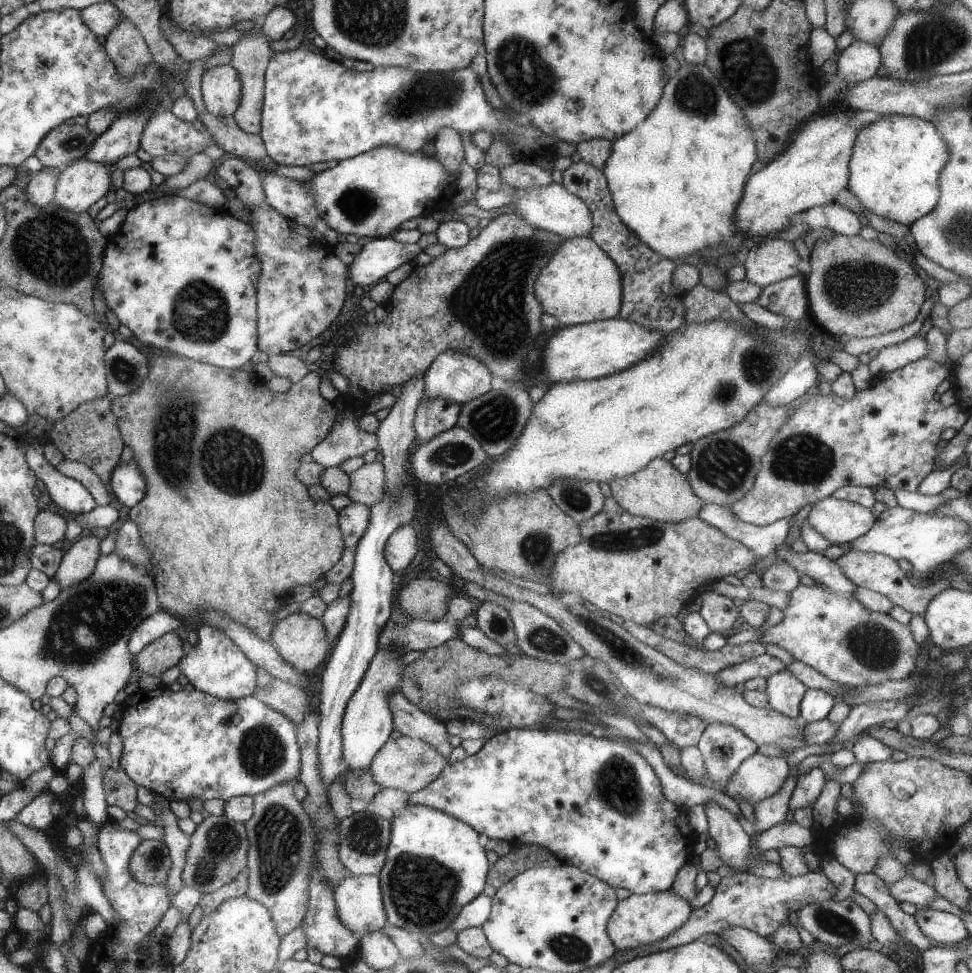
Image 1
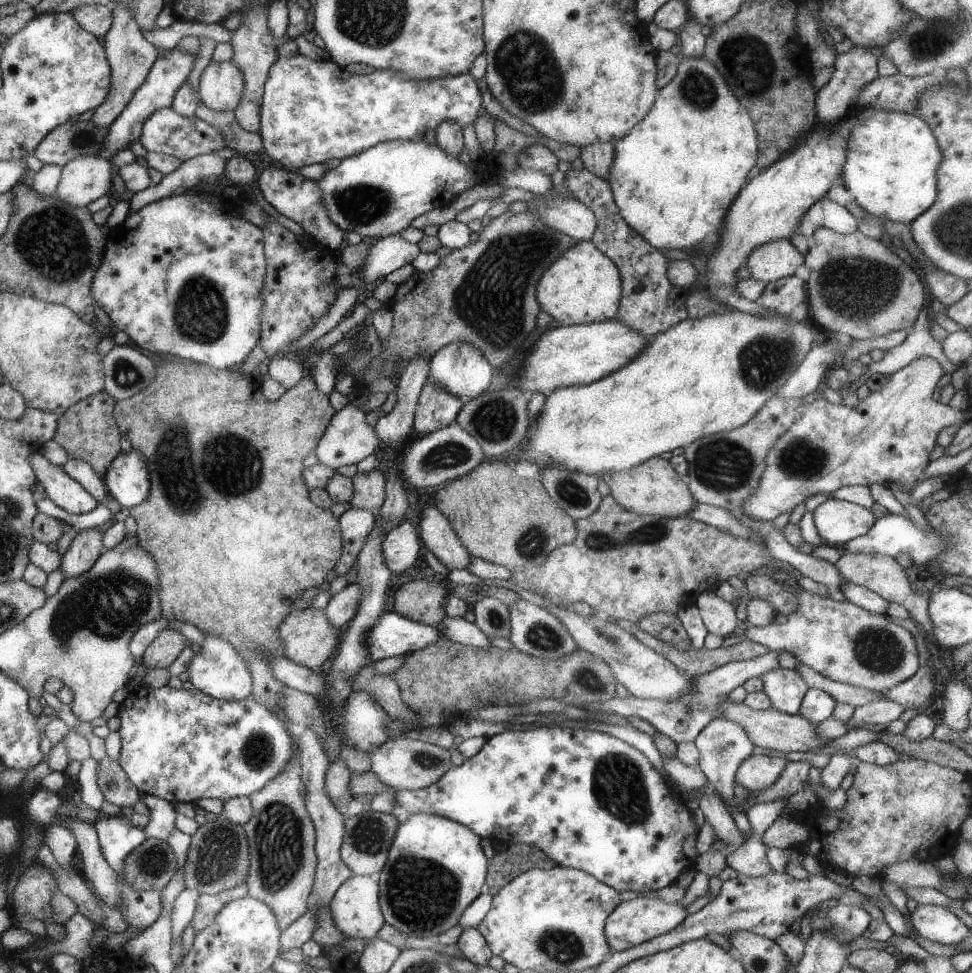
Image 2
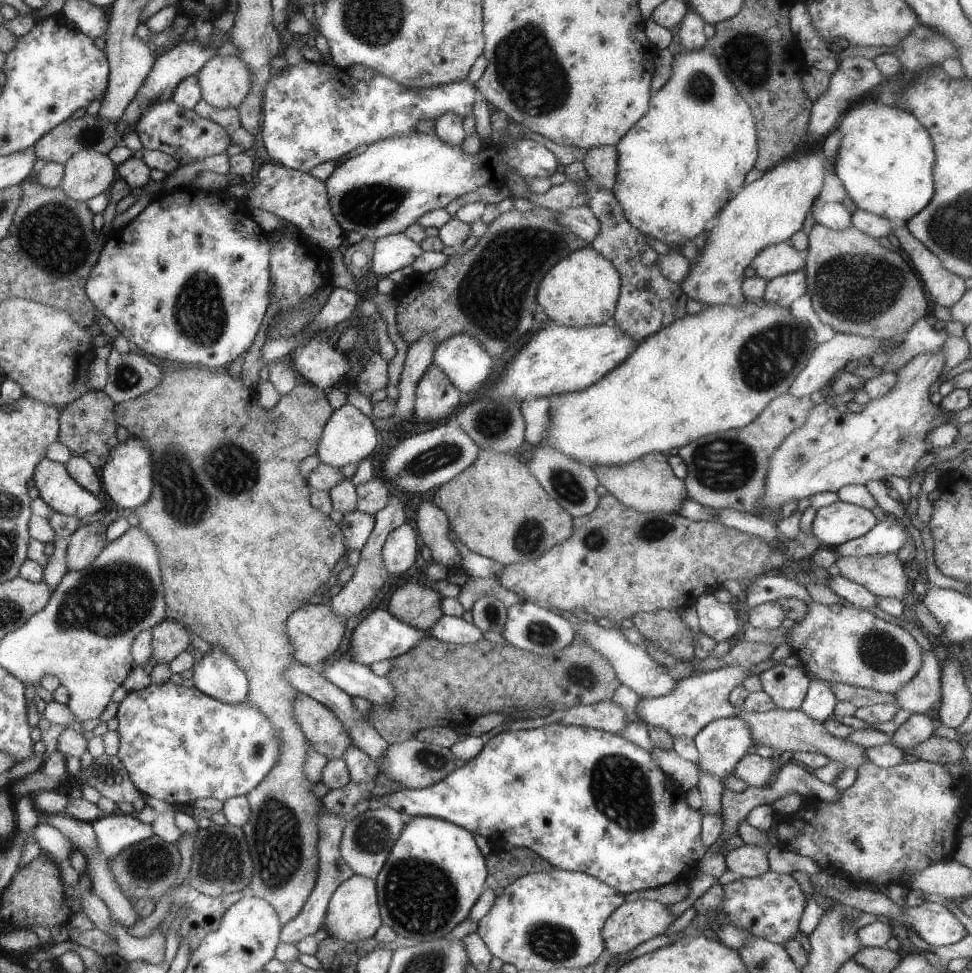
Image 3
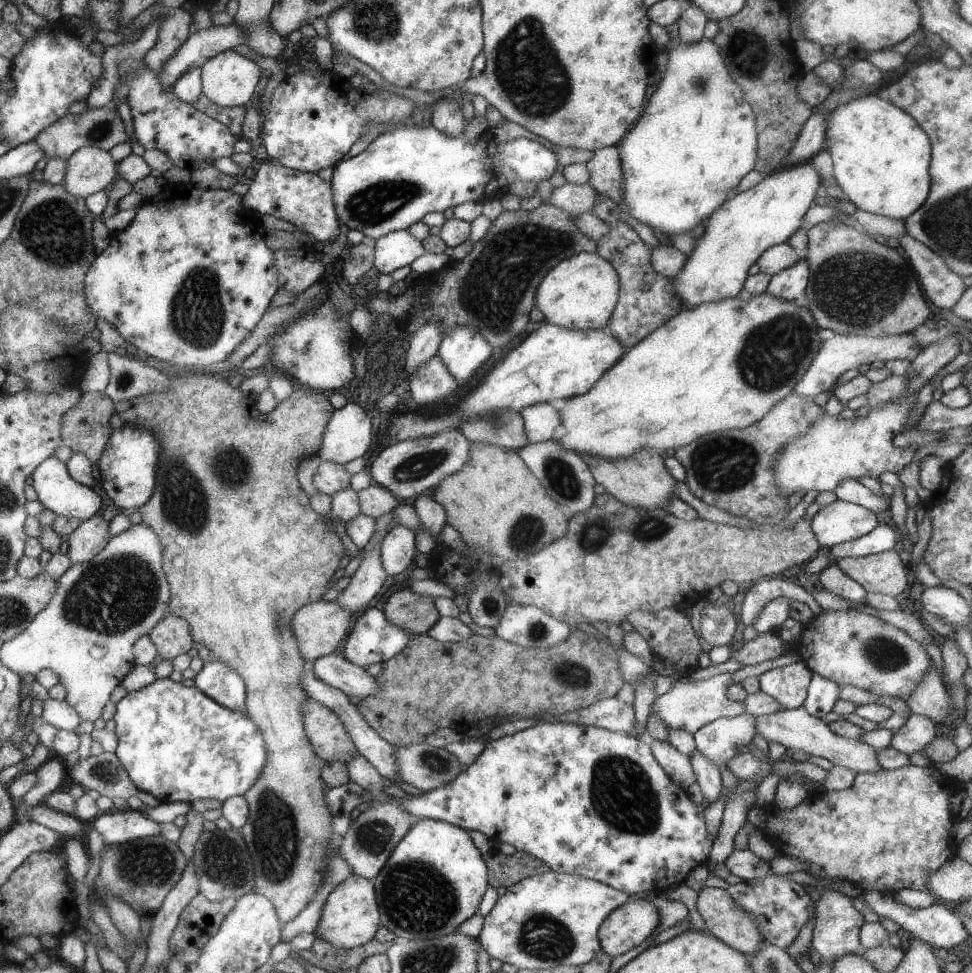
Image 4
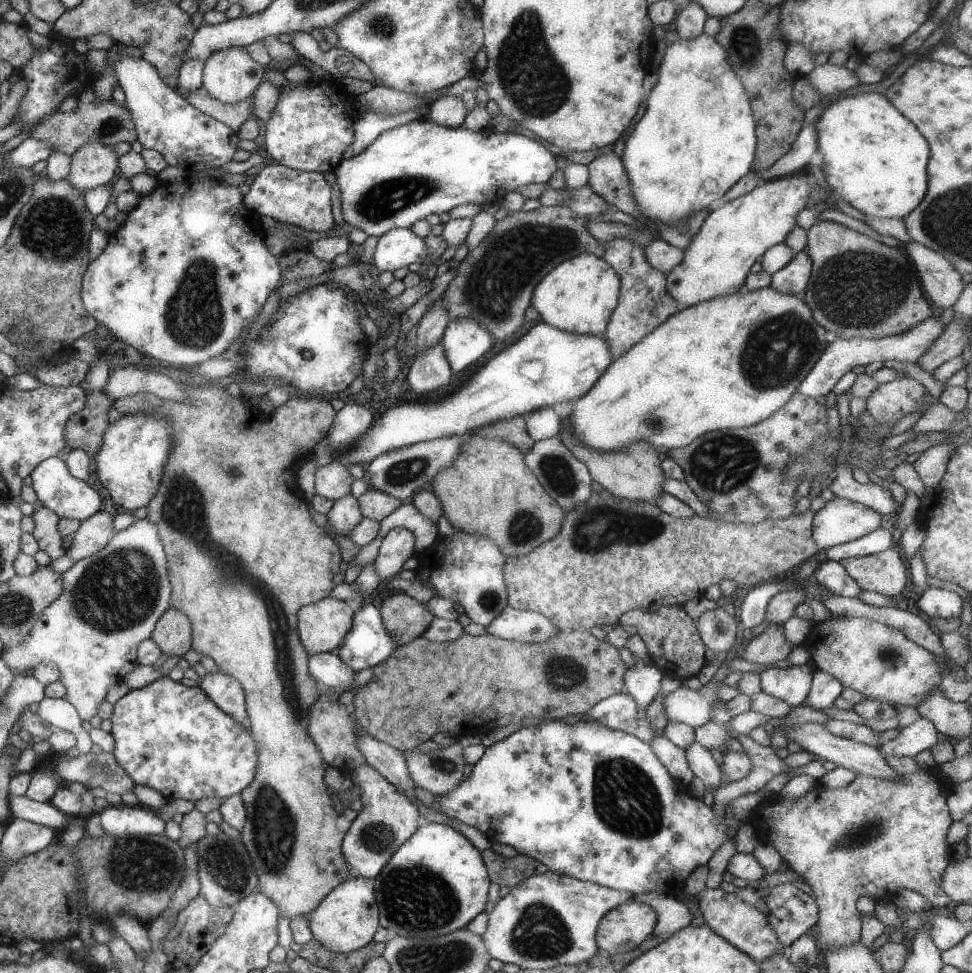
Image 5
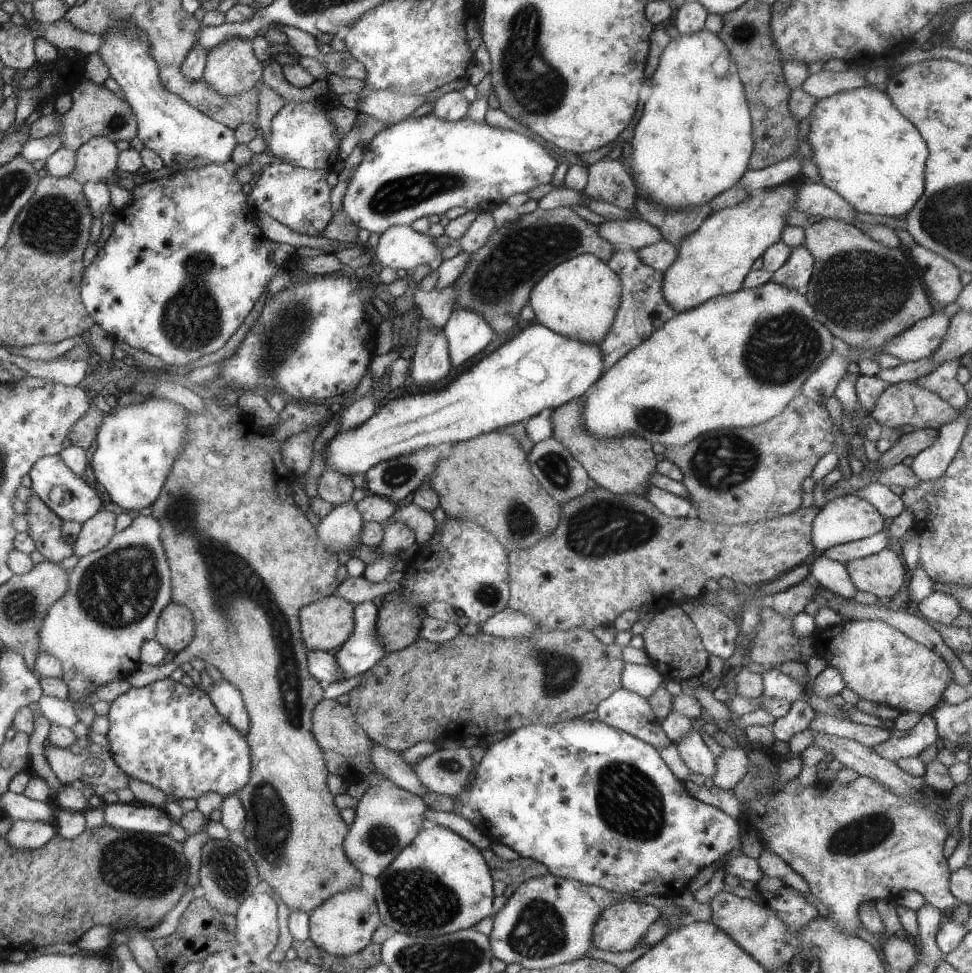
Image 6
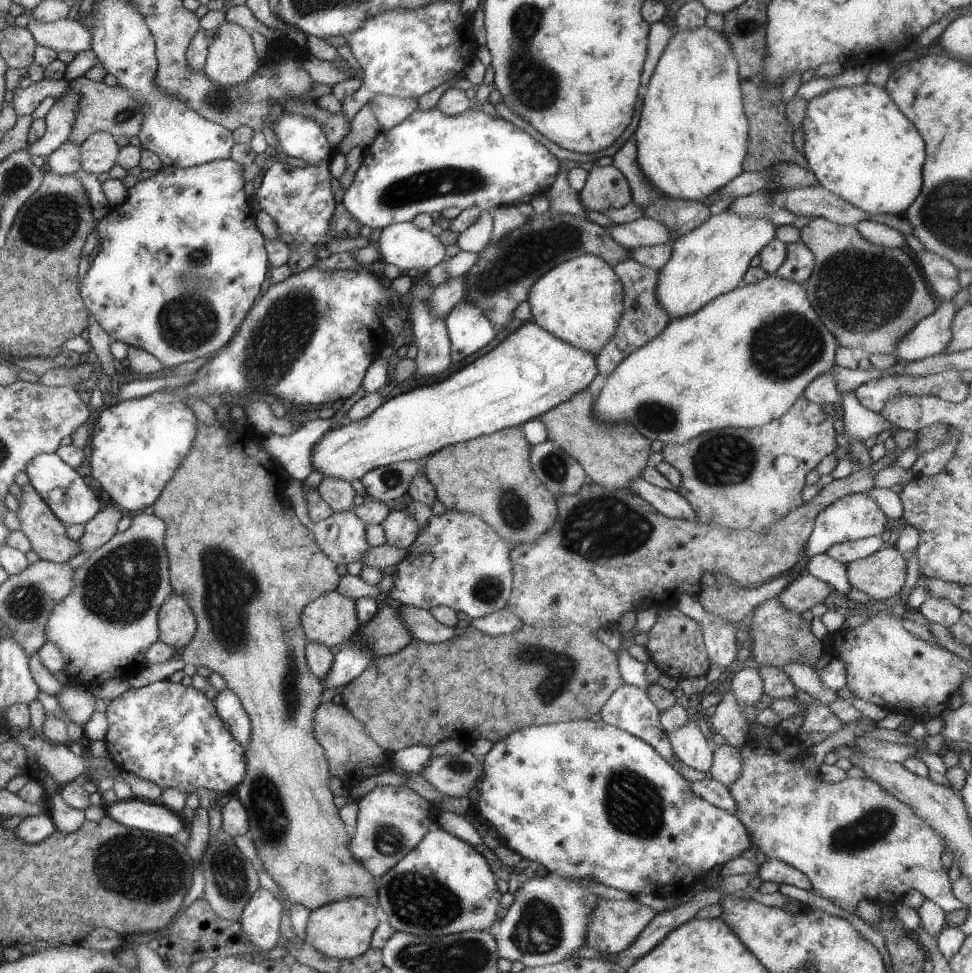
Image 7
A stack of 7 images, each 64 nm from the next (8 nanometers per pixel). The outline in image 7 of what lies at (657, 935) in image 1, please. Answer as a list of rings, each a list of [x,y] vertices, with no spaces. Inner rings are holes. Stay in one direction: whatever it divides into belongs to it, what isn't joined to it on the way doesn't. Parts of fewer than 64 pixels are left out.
[[[601,900],[601,902],[597,904],[597,908],[593,910],[591,918],[589,918],[585,946],[615,956],[615,954],[627,950],[627,948],[637,940],[637,936],[643,932],[643,928],[651,922],[651,918],[655,918],[657,914],[659,914],[659,912],[655,912],[655,910],[649,908],[649,906],[639,904],[637,900],[631,900],[631,902]]]

